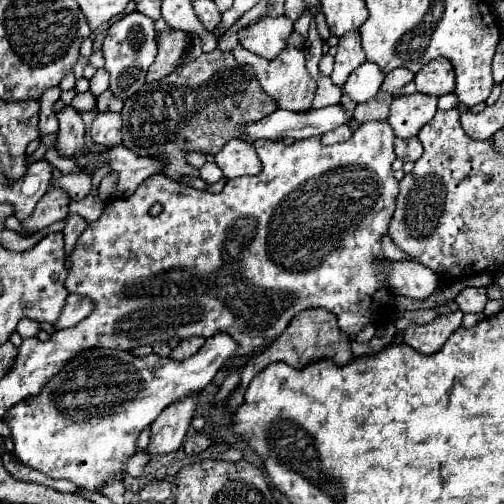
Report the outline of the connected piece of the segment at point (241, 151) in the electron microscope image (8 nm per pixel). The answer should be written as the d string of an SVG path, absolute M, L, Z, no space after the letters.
M231 139L229 143L225 143L225 147L215 155L215 163L223 169L227 179L257 175L261 171L261 161L253 143L243 139Z

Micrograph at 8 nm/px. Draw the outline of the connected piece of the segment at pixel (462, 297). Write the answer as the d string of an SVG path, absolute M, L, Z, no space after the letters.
M465 287L457 295L455 303L463 313L483 313L483 307L487 303L487 289L485 287Z

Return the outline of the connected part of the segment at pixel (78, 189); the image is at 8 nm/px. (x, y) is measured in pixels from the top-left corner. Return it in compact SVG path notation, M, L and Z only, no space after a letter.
M81 171L81 173L67 173L57 179L53 179L53 185L65 189L73 201L81 201L89 191L91 191L91 175Z

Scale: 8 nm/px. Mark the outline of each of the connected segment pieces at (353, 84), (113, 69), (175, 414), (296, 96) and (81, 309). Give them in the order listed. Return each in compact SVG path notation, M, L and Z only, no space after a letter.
M365 61L361 67L357 67L357 71L349 75L345 85L341 87L341 95L349 97L355 103L365 103L377 95L383 79L385 75L381 73L381 69L375 63Z
M139 11L127 13L123 19L113 23L107 31L105 43L103 43L103 55L105 55L105 69L111 73L109 89L121 97L129 99L129 95L135 95L137 89L145 83L145 73L153 59L157 57L157 45L155 45L155 21L145 17Z
M193 393L185 397L181 403L165 407L165 411L159 415L157 421L151 423L151 443L147 451L153 459L159 459L167 453L177 451L183 445L185 433L191 425L195 407L199 403L201 393Z
M237 47L231 51L235 55L235 59L239 63L249 63L253 69L255 69L255 75L263 87L263 91L267 95L271 95L281 109L287 109L287 111L305 111L311 107L311 101L315 97L315 81L309 77L307 69L305 69L305 55L303 51L299 49L293 49L293 47L287 47L277 59L273 61L267 61L243 47Z
M69 295L67 297L67 303L57 319L57 325L53 325L55 329L67 329L67 327L73 327L77 325L81 319L85 319L93 309L93 303L91 299L87 297L81 297L81 295Z

